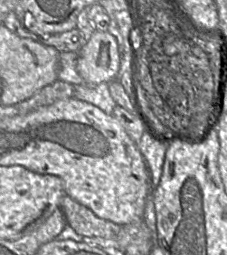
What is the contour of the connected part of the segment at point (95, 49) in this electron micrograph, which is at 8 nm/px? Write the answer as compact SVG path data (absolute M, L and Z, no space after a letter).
M95 31L77 52L77 72L87 85L112 82L120 63L117 40L108 31Z

